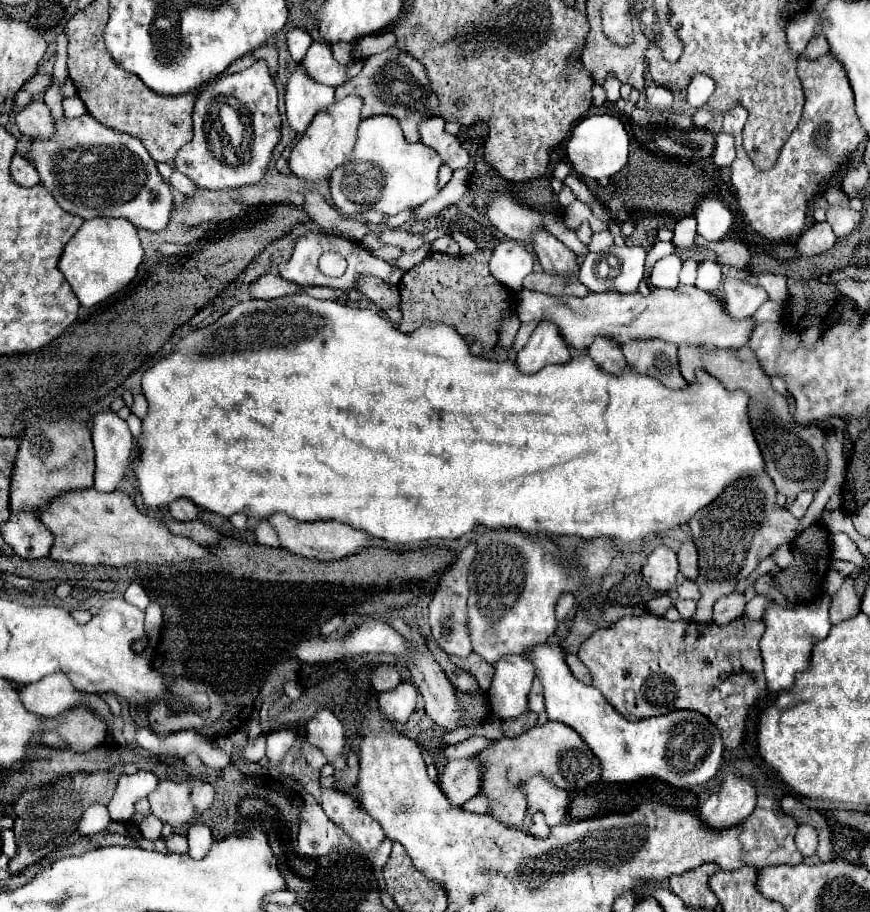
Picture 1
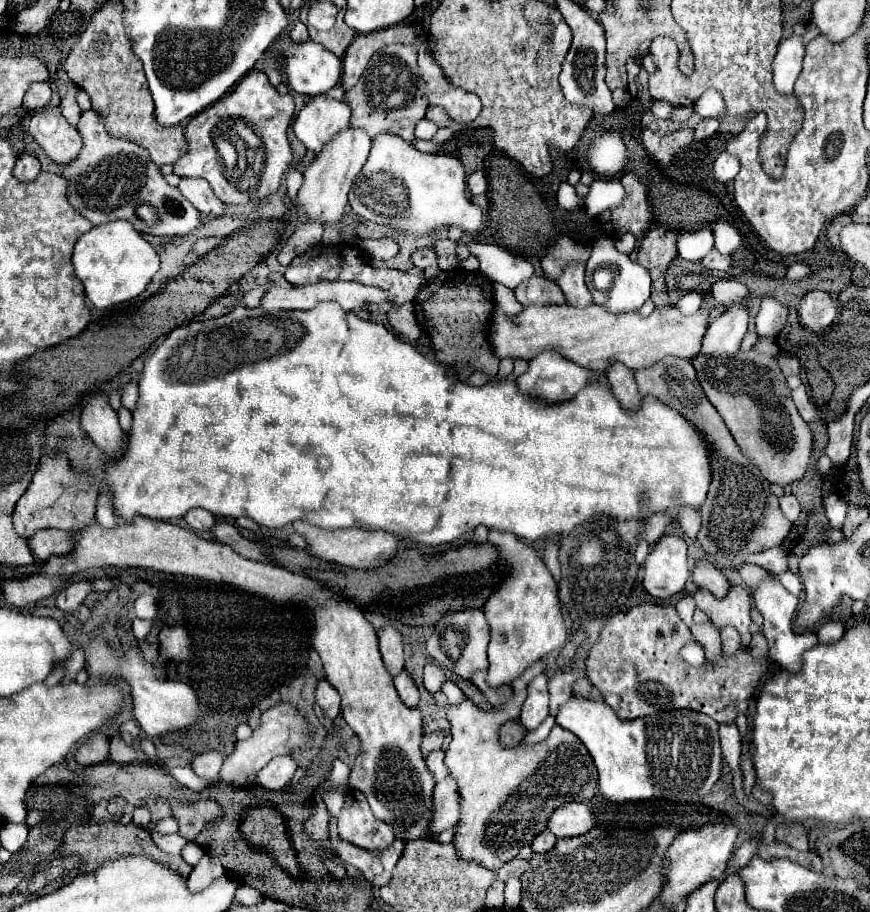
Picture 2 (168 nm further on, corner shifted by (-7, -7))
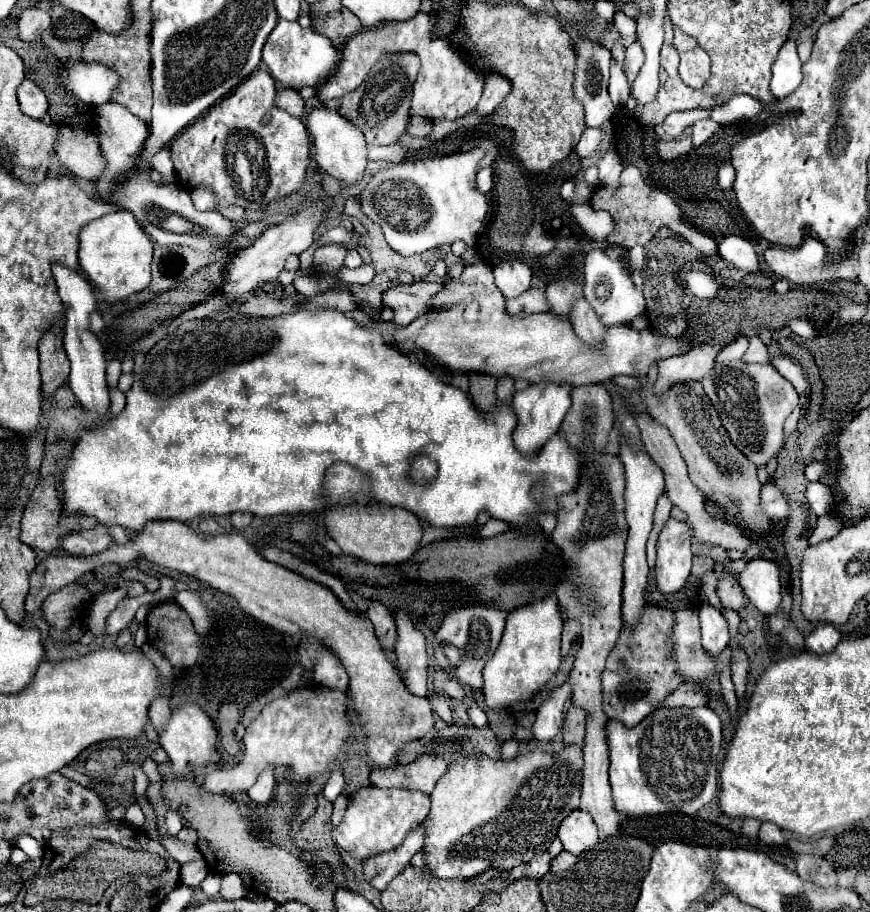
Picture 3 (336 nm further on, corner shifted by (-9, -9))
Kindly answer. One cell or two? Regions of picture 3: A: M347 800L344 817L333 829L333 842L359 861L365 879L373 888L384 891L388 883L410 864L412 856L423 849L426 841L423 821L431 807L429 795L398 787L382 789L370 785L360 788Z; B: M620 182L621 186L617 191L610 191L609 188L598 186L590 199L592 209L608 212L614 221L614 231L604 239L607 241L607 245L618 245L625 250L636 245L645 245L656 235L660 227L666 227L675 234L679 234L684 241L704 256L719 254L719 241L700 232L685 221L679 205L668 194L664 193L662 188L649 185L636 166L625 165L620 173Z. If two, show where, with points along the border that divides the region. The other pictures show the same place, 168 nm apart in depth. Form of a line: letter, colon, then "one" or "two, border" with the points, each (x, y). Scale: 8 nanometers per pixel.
A: two, border (422, 823), (410, 829), (405, 834), (403, 840), (390, 850), (375, 853), (359, 861)
B: one

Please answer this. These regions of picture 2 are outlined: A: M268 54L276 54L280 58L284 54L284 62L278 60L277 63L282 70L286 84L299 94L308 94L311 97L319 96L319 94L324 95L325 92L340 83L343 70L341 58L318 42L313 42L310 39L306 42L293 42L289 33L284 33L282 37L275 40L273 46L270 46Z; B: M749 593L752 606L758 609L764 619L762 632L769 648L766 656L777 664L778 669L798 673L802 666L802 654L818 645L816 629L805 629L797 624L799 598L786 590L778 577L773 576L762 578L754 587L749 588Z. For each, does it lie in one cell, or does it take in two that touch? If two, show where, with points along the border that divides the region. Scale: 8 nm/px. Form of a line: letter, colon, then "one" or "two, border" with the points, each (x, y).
A: one
B: one

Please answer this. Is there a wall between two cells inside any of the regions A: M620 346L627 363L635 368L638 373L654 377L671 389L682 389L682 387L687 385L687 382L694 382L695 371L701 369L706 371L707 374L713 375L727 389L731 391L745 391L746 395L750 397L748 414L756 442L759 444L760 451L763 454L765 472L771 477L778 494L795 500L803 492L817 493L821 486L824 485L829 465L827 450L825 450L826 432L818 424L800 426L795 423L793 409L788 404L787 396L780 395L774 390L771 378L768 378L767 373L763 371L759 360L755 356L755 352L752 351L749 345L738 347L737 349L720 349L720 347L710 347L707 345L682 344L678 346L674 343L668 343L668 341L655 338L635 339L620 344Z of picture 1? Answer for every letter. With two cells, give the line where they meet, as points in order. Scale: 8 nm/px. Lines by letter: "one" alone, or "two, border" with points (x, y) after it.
A: two, border (678, 346), (678, 370), (687, 381)

